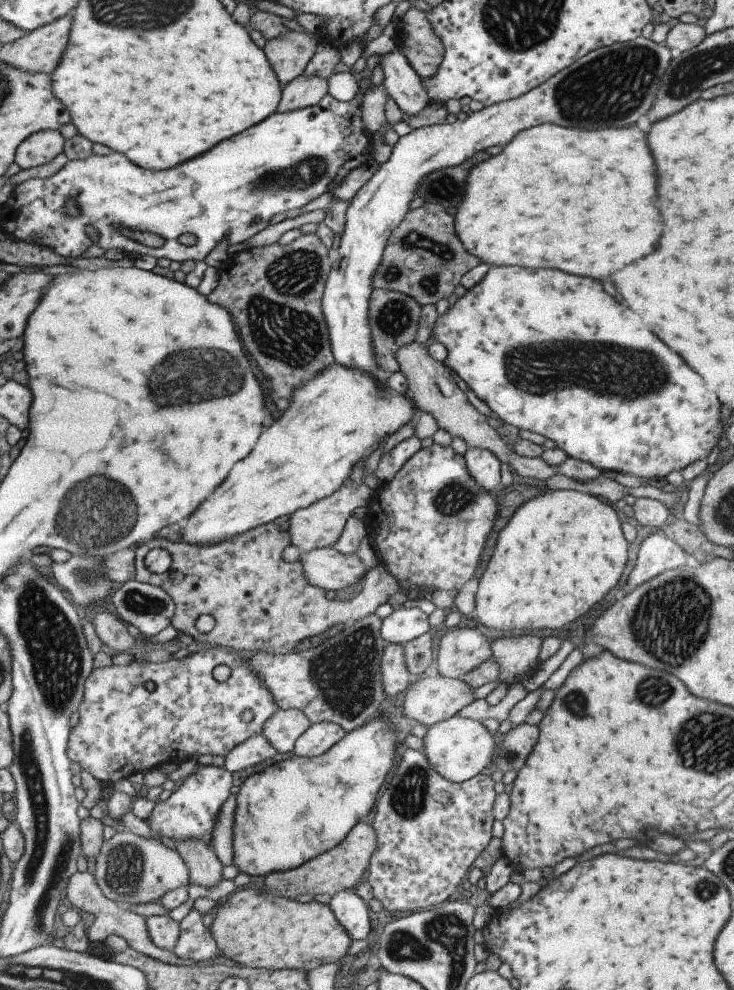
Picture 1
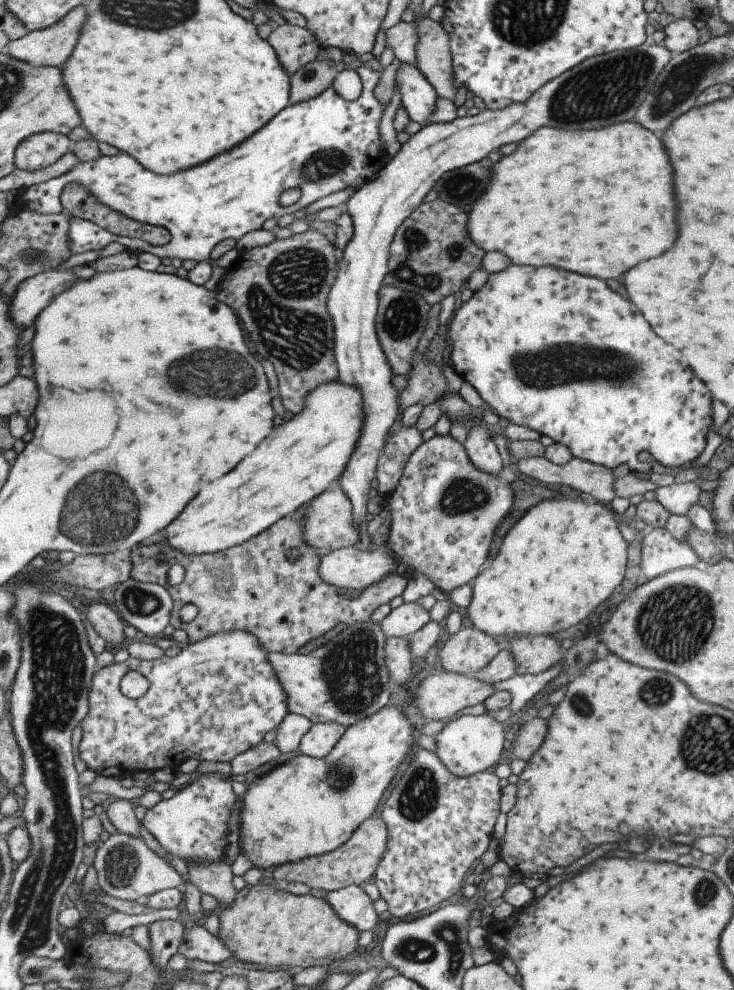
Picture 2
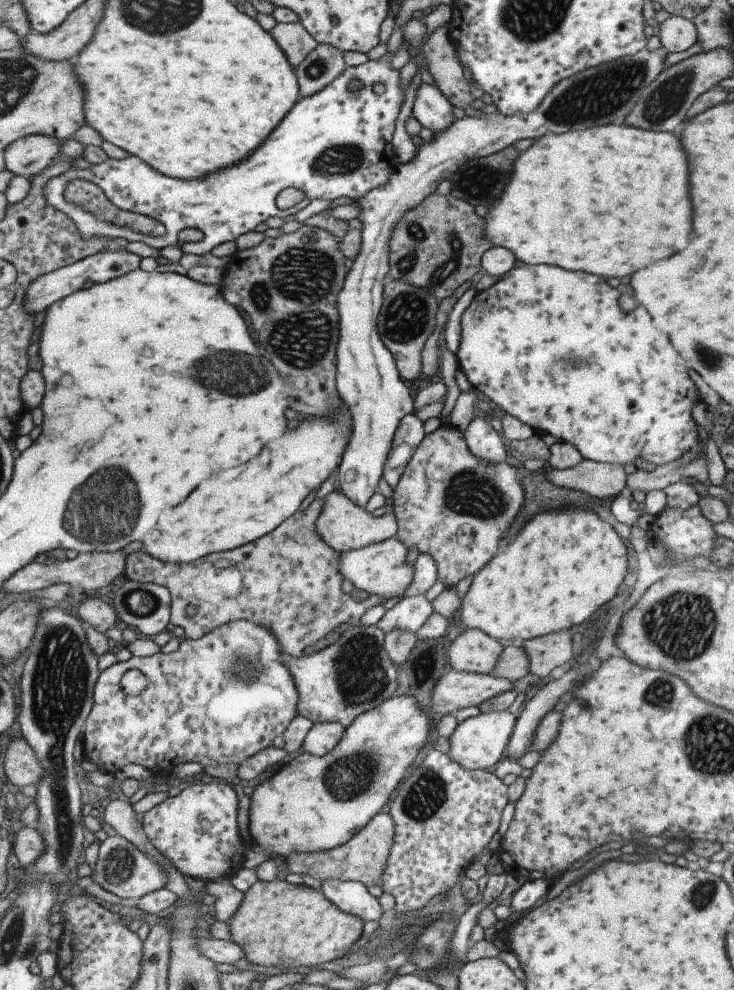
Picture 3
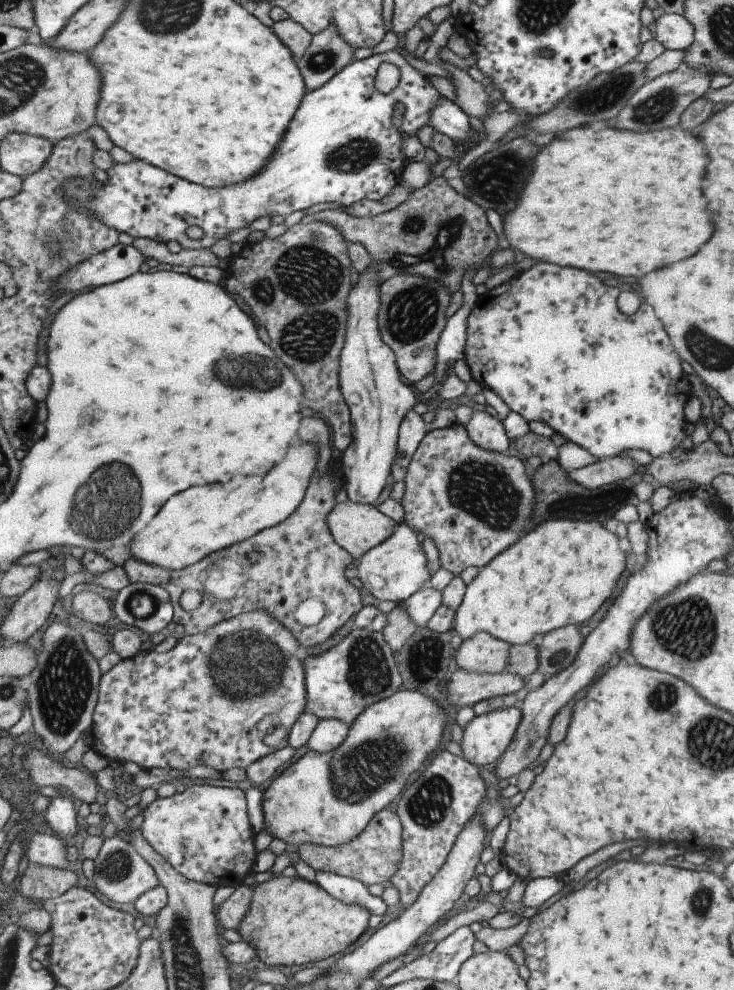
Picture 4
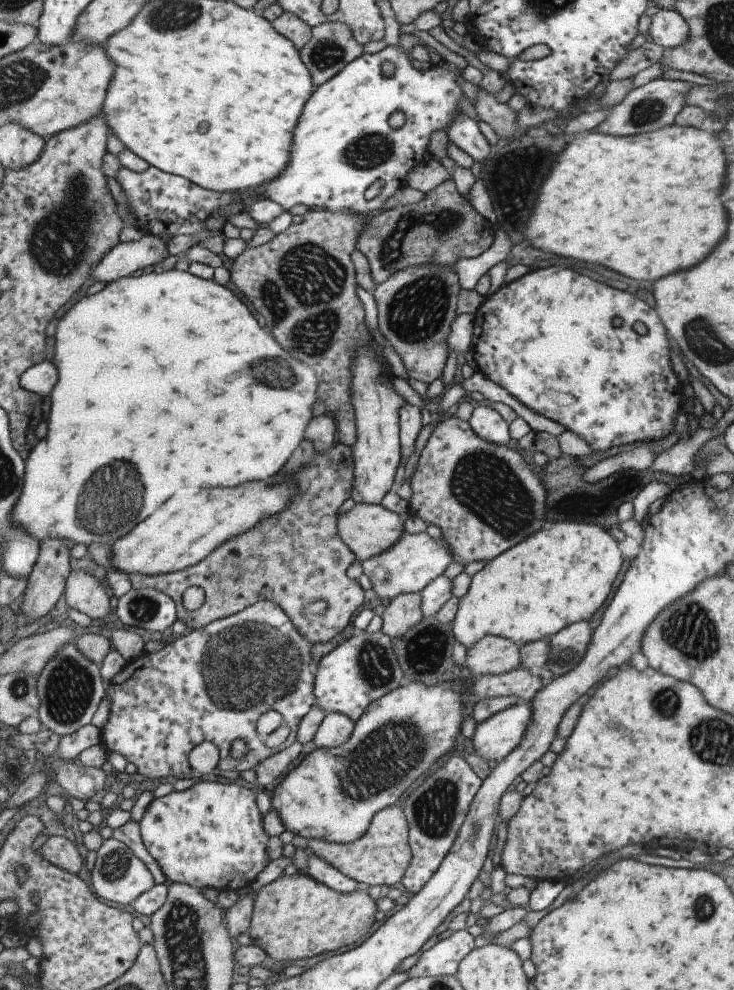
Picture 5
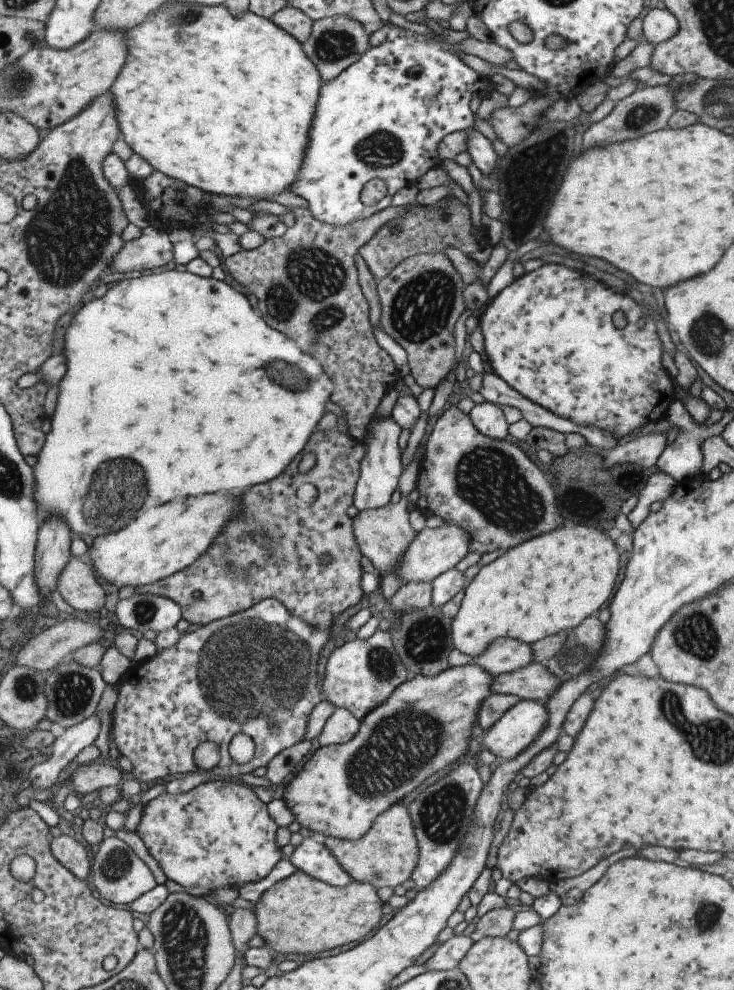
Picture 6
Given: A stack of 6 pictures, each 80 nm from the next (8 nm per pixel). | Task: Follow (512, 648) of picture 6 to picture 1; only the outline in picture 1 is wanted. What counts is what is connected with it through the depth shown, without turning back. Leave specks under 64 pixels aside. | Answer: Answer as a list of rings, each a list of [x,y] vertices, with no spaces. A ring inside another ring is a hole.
[[[455,628],[447,631],[437,642],[437,656],[434,667],[439,675],[460,679],[467,671],[479,666],[490,658],[490,642],[475,628]]]

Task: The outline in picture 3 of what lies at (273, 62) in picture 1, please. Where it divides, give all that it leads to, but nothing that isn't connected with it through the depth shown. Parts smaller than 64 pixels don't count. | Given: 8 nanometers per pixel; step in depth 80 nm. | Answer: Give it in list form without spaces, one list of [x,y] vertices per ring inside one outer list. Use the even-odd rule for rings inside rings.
[[[275,23],[268,33],[293,70],[318,45],[301,23]]]

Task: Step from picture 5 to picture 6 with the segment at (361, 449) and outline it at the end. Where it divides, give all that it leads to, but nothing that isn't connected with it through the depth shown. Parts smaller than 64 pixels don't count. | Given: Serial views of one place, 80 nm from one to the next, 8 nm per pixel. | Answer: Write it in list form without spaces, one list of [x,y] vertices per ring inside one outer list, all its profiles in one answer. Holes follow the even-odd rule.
[[[372,415],[368,420],[366,435],[361,440],[364,444],[364,455],[359,461],[358,479],[354,486],[352,505],[358,511],[374,509],[389,503],[389,496],[396,489],[399,474],[404,466],[401,465],[399,453],[399,432],[401,431],[393,417]]]

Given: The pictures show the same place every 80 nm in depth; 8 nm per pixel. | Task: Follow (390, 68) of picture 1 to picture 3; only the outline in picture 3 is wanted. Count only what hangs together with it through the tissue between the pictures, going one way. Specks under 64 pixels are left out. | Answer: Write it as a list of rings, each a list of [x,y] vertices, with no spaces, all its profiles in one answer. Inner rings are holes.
[[[419,83],[411,106],[411,116],[423,128],[429,128],[433,133],[452,125],[451,105],[442,92],[433,85]]]

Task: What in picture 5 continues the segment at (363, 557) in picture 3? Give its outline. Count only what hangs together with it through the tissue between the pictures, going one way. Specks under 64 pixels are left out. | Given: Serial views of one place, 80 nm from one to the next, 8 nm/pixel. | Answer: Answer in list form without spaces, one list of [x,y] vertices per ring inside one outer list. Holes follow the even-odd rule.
[[[405,531],[389,549],[361,561],[360,565],[363,569],[362,574],[369,579],[371,589],[379,600],[391,600],[401,594],[419,593],[426,584],[441,575],[450,562],[452,556],[442,538],[439,542],[434,542],[426,532],[416,534]]]

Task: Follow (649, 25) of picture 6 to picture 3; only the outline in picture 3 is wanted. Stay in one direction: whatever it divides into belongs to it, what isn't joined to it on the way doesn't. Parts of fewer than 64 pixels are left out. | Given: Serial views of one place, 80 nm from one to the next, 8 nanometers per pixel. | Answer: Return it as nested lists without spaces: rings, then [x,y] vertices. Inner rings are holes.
[[[671,15],[659,24],[660,43],[669,52],[683,52],[697,42],[694,24],[683,17]]]

